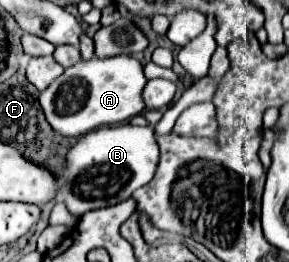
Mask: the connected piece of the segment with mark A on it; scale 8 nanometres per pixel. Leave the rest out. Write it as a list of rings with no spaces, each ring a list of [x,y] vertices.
[[[120,54],[112,58],[90,58],[66,68],[64,74],[58,76],[58,80],[54,80],[38,100],[54,132],[62,136],[84,136],[104,124],[120,124],[142,114],[146,110],[142,100],[142,88],[146,82],[142,64],[134,56]]]

